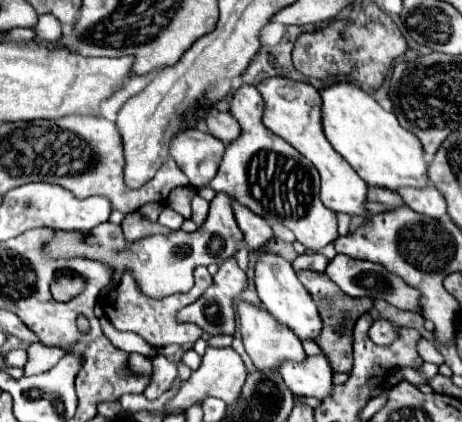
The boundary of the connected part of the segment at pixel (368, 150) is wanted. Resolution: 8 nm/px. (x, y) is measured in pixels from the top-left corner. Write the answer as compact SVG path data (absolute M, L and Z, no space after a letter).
M338 81L320 89L320 113L326 139L352 165L352 169L374 187L396 191L398 187L428 185L426 159L420 141L400 127L394 113L384 111L372 95L364 93L352 81Z

